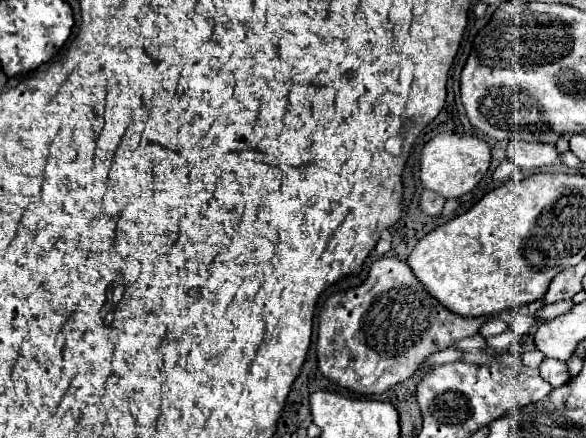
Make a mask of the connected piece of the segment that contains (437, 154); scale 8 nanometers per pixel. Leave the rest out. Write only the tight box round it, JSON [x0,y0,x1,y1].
[419,133,491,199]

